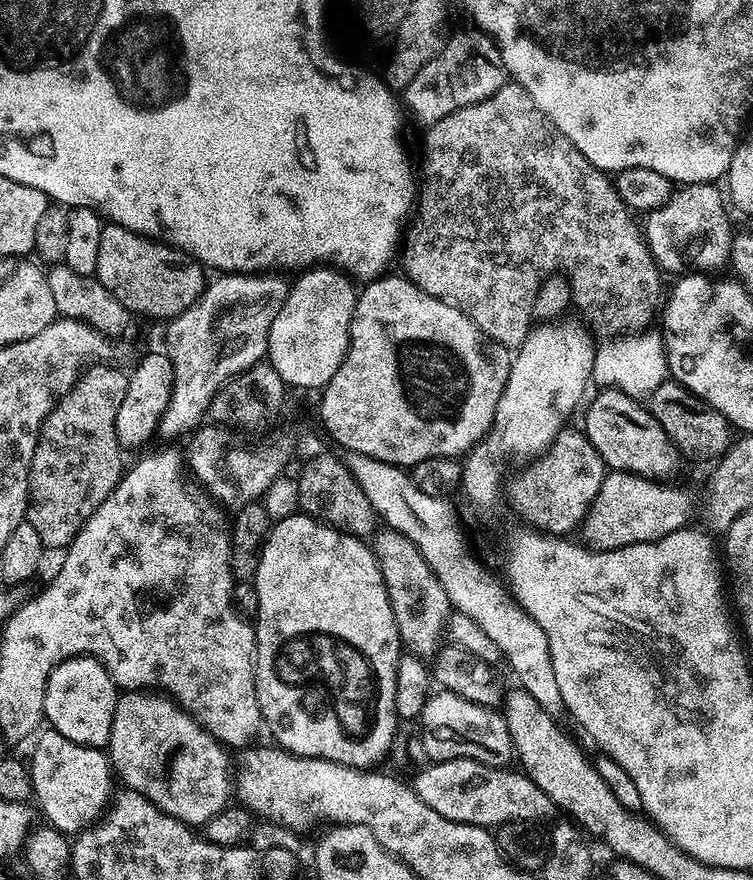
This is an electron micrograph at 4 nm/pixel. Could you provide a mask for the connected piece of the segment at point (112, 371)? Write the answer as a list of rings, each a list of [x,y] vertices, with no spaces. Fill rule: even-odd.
[[[94,366],[81,375],[71,391],[61,396],[40,428],[40,438],[36,442],[34,458],[28,475],[28,515],[26,522],[38,530],[45,549],[63,549],[72,543],[73,538],[82,530],[82,526],[106,502],[106,498],[120,485],[124,477],[126,450],[118,442],[116,419],[118,406],[126,398],[126,386],[129,373],[119,372],[112,366]]]

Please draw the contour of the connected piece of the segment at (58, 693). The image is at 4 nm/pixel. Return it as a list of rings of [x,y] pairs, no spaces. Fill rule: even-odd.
[[[74,656],[63,660],[50,674],[44,687],[44,715],[55,731],[61,732],[70,742],[85,744],[87,748],[107,749],[110,726],[118,689],[104,665],[91,656]]]

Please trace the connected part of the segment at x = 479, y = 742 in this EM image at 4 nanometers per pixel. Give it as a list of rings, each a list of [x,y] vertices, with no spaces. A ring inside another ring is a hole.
[[[451,694],[436,695],[429,695],[426,706],[418,717],[418,724],[424,727],[424,748],[428,751],[429,761],[473,760],[492,768],[513,763],[512,739],[499,711],[468,704],[466,698]]]

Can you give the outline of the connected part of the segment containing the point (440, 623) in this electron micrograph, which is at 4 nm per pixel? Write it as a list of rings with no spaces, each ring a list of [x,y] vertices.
[[[380,530],[375,533],[375,540],[376,561],[394,610],[401,645],[411,655],[435,657],[445,643],[448,618],[454,611],[446,590],[442,590],[442,582],[438,582],[434,570],[430,570],[426,558],[422,558],[418,546],[414,546],[410,538],[395,530]]]

